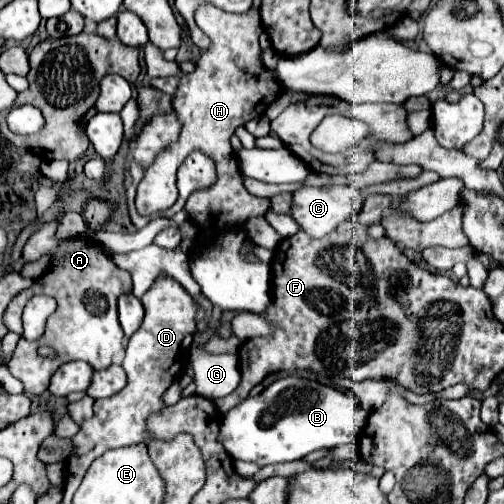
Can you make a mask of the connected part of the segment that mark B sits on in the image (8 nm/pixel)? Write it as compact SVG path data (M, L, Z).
M289 376L275 380L261 394L245 398L223 414L219 442L235 460L253 462L257 466L293 462L305 458L313 450L355 442L367 424L367 416L369 412L349 394L313 380Z

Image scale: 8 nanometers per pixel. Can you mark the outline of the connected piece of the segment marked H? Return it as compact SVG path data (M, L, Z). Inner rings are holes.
M203 4L197 8L195 22L211 38L210 48L207 48L197 60L195 72L191 74L179 72L179 64L167 62L163 58L163 52L155 48L155 44L151 42L147 42L143 48L149 78L157 76L179 78L179 88L173 94L173 110L181 122L181 136L179 142L171 144L165 152L161 152L153 162L153 166L145 172L137 188L135 204L141 214L151 214L171 208L178 198L176 174L183 158L187 158L195 150L207 154L217 166L219 180L215 182L215 186L191 194L185 205L189 219L199 227L199 230L205 230L199 232L199 238L193 248L193 252L199 254L201 250L209 248L223 232L235 230L237 226L243 228L243 224L249 218L263 216L269 210L267 198L257 198L245 190L241 180L239 160L233 154L229 138L233 136L237 126L247 124L259 114L265 114L267 106L273 104L283 94L283 86L279 84L275 70L265 68L261 62L259 36L263 32L263 26L257 8L249 8L243 14L229 14L211 4Z

